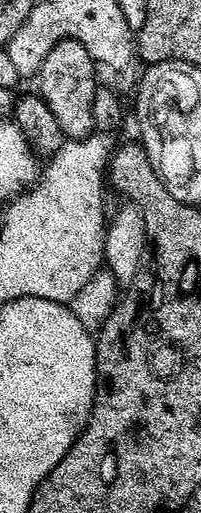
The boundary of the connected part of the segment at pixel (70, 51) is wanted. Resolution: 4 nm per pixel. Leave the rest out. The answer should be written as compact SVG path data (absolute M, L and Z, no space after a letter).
M71 38L56 43L52 52L44 56L44 64L40 64L36 75L37 93L52 108L52 116L56 116L56 124L60 124L63 135L67 139L87 138L95 133L96 127L92 120L92 96L96 96L100 79L99 71L92 56L88 56L88 48Z

